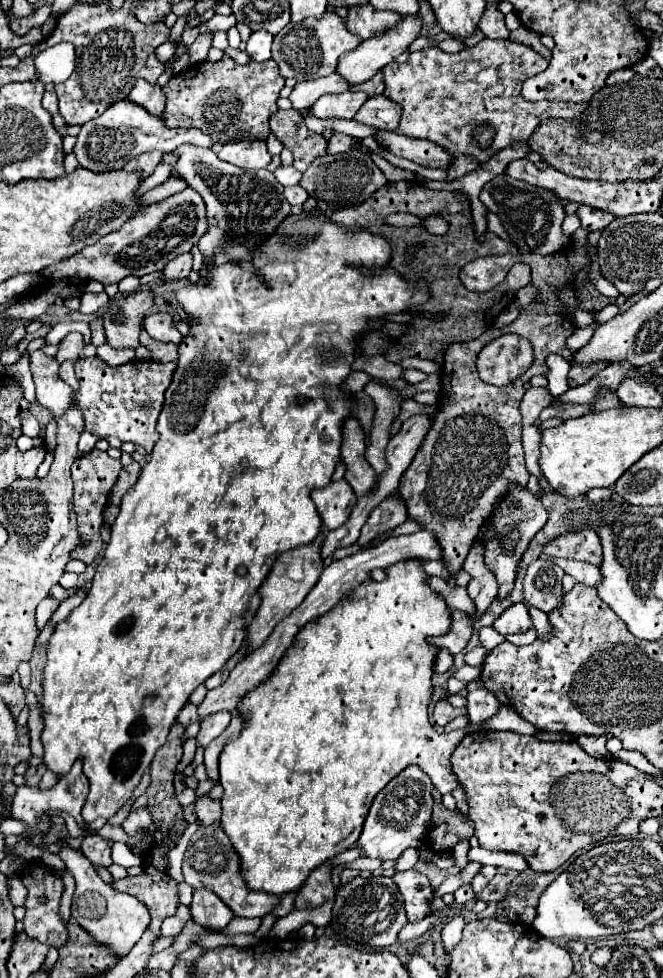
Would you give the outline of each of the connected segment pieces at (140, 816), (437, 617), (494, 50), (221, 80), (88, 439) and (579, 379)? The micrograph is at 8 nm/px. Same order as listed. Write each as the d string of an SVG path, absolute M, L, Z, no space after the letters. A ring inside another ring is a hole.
M144 807L144 809L132 811L132 813L124 819L122 829L128 833L128 837L134 837L134 835L138 835L140 831L148 829L150 825L152 825L152 821L150 821L150 813L148 813L148 809Z
M400 561L392 567L386 569L386 579L384 581L366 581L354 593L350 593L342 603L338 603L330 613L322 615L316 623L308 623L300 629L296 635L294 645L288 649L288 653L282 657L282 663L274 671L270 679L260 683L254 691L250 691L242 703L240 709L246 713L246 725L240 733L238 739L234 739L230 745L224 747L220 755L220 785L224 787L222 795L222 829L230 837L234 851L240 857L240 869L242 869L242 879L246 881L248 889L254 891L264 891L276 897L282 897L286 893L298 891L304 883L306 877L314 871L314 867L322 865L322 861L328 861L342 851L350 849L356 845L360 833L362 833L362 821L370 811L372 799L388 785L392 777L396 777L402 769L408 765L418 765L424 773L432 777L434 787L444 795L450 793L452 789L458 787L458 779L454 777L454 771L450 769L450 757L452 751L458 747L462 737L466 735L464 731L452 731L452 733L438 733L430 721L428 721L428 703L432 695L432 665L436 657L436 647L426 643L428 635L444 635L450 627L448 619L448 607L446 601L434 593L426 585L426 573L420 567L420 561Z
M482 39L476 47L468 47L456 55L448 55L436 47L430 47L424 51L414 51L414 53L405 51L395 61L400 63L386 65L382 69L382 73L384 73L384 85L386 85L384 95L402 105L402 119L400 119L398 133L432 141L432 143L440 145L442 149L446 149L452 157L470 155L478 163L486 163L494 153L510 147L514 143L528 143L532 131L544 119L562 117L562 119L570 119L570 121L580 121L582 115L586 113L586 107L590 107L590 103L548 103L548 101L532 103L532 101L522 99L522 95L520 95L522 83L528 77L542 73L546 69L548 61L542 55L538 55L532 47L510 41L510 39L496 39L496 41ZM482 125L494 127L494 131L496 131L492 145L486 149L480 149L478 141L474 139L474 129L478 129Z
M224 55L220 61L190 65L182 73L174 75L162 89L166 93L166 109L162 113L168 127L198 127L218 139L232 139L242 135L268 137L268 121L278 111L278 93L284 87L284 79L278 73L278 63L268 59L266 63L238 65L232 57Z
M82 433L80 435L80 441L78 441L78 455L80 457L84 457L84 455L88 455L92 449L94 449L94 443L96 443L98 439L96 437L92 437L92 433Z
M596 363L596 365L572 365L570 373L568 373L568 383L570 387L578 387L578 385L584 385L586 381L590 381L594 375L598 375L602 369L606 367L606 363Z

